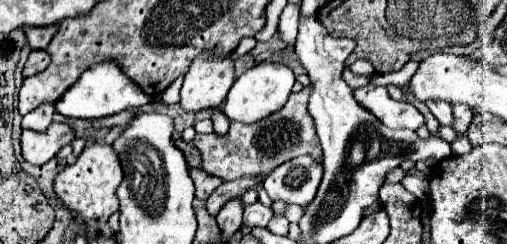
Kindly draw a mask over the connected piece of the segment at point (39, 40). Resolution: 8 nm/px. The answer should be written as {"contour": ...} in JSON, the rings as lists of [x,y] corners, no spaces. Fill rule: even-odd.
{"contour":[[[50,26],[50,28],[28,28],[26,30],[26,38],[28,38],[28,44],[32,50],[44,50],[52,36],[56,34],[56,26]]]}

